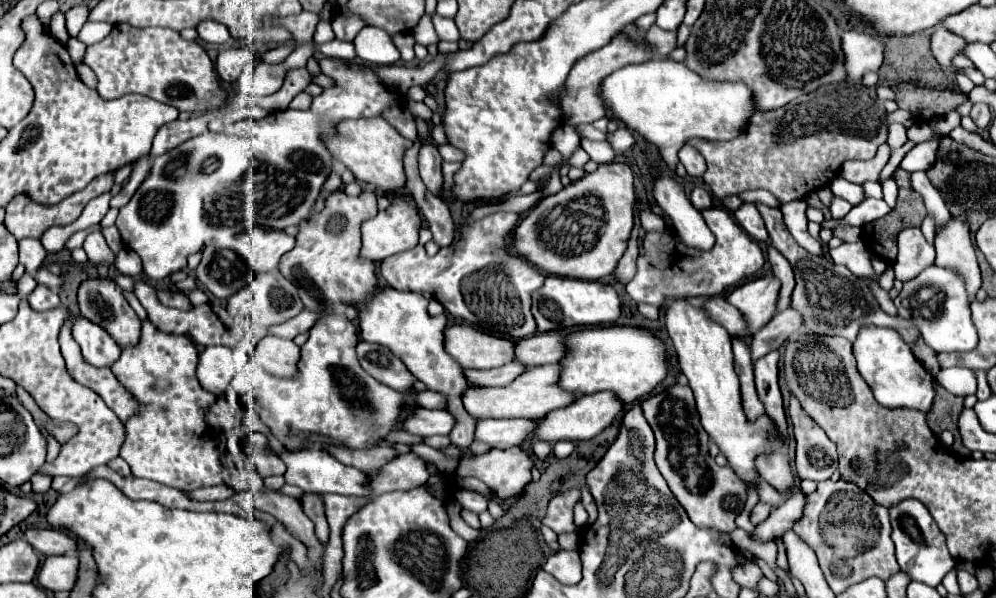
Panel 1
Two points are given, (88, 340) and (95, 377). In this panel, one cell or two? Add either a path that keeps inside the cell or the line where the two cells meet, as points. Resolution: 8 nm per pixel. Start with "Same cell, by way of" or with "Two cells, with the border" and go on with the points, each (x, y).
Two cells, with the border (74, 317), (71, 334), (80, 346), (84, 359), (88, 363), (94, 364), (94, 367), (110, 368)

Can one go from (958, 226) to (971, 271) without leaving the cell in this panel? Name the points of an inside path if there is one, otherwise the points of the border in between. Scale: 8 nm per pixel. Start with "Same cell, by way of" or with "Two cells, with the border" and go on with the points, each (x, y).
Same cell, by way of (961, 249)

